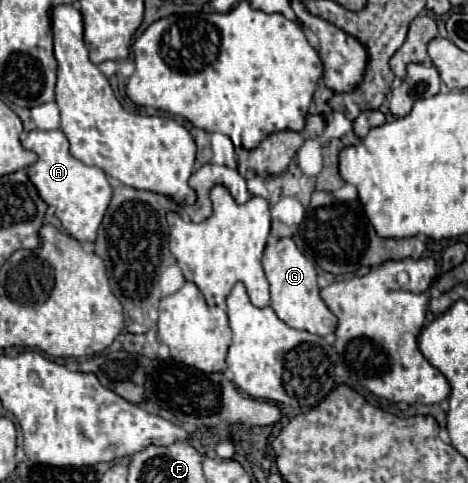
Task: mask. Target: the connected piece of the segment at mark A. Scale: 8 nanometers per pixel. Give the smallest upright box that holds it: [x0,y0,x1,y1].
[23,129,113,241]

